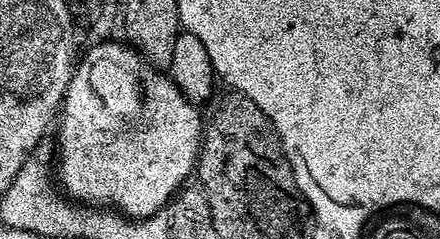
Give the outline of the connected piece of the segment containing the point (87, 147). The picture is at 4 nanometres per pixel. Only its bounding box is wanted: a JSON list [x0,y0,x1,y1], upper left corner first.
[57,41,205,220]

